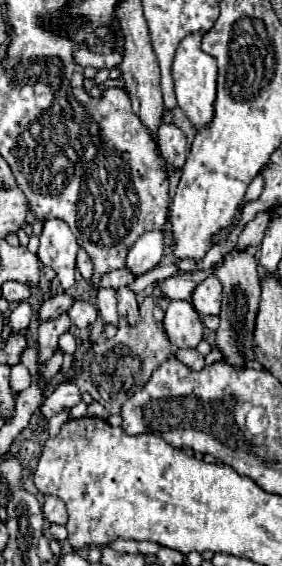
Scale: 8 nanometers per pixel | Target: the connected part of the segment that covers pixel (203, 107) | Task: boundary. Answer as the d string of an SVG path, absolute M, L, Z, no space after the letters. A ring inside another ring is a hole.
M194 31L188 37L184 37L176 49L174 65L172 65L172 77L174 77L174 89L176 89L176 99L182 111L188 115L188 119L194 123L194 127L202 127L212 119L214 113L214 99L216 99L216 77L218 77L218 67L214 57L202 51L202 39L204 31Z

